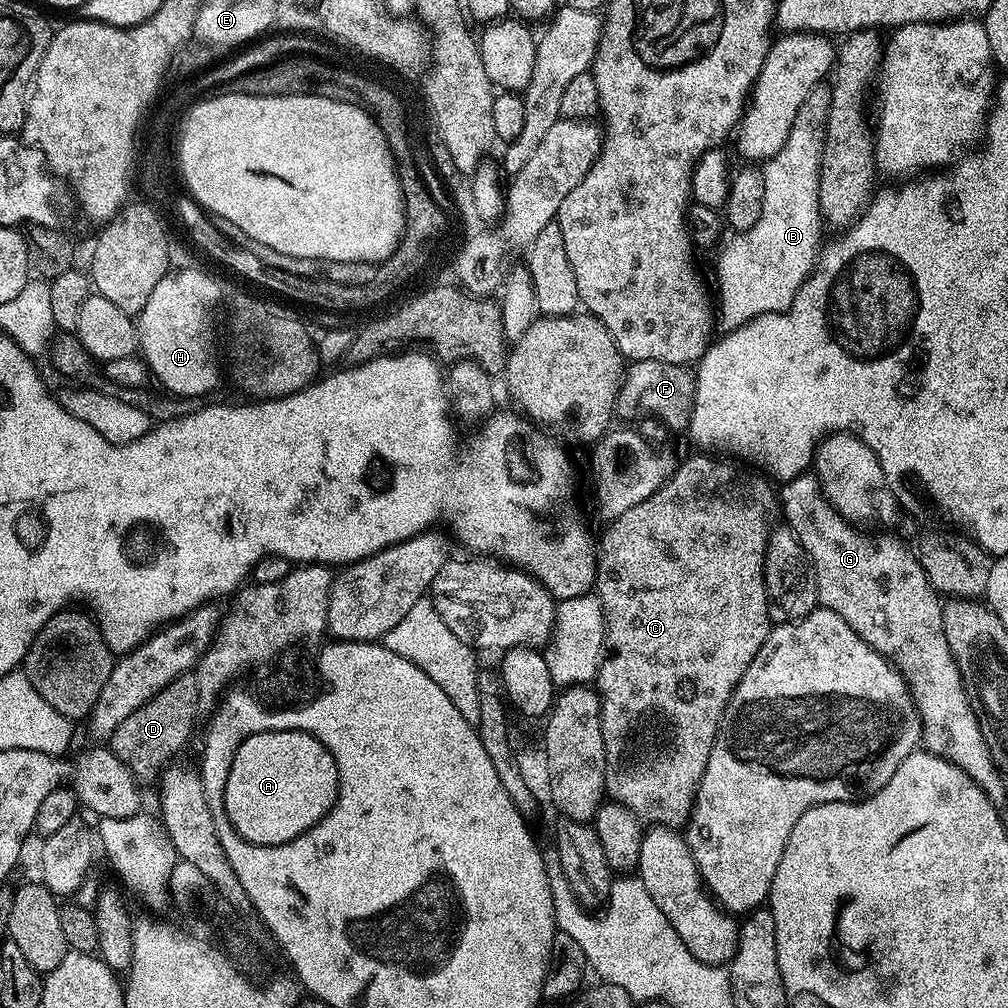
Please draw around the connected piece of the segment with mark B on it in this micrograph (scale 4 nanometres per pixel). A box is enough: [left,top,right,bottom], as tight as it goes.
[716,95,827,335]

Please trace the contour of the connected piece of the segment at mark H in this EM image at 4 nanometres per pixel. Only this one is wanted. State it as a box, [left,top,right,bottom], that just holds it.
[137,268,221,398]

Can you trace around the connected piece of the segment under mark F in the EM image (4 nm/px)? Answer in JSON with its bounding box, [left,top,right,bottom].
[615,360,696,433]

